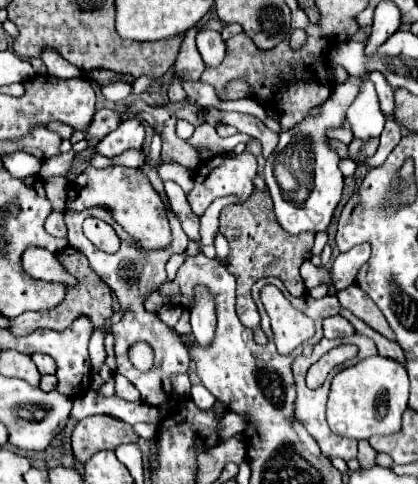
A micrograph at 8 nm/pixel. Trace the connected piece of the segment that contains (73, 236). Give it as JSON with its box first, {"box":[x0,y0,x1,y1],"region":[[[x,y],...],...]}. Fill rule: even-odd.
{"box":[64,210,190,406],"region":[[[64,210],[64,222],[66,222],[66,228],[68,228],[68,242],[72,248],[80,250],[88,262],[92,264],[92,270],[112,288],[114,296],[118,298],[118,304],[120,304],[120,312],[122,312],[122,318],[116,326],[112,326],[108,332],[106,332],[106,364],[110,366],[110,370],[114,374],[122,374],[126,376],[140,392],[142,396],[142,402],[146,404],[152,404],[152,406],[158,406],[162,404],[164,400],[168,400],[168,392],[170,392],[170,374],[174,372],[188,372],[188,364],[190,364],[190,354],[188,354],[188,348],[182,340],[182,336],[170,328],[168,324],[164,324],[154,312],[148,312],[144,308],[144,300],[156,292],[156,288],[160,288],[160,284],[166,280],[166,262],[170,260],[172,254],[182,254],[186,252],[188,248],[188,236],[184,234],[182,226],[180,226],[180,220],[176,218],[174,212],[170,212],[170,224],[172,224],[172,244],[168,248],[162,248],[162,250],[152,250],[152,252],[144,252],[136,240],[132,240],[132,236],[122,228],[118,226],[110,214],[106,214],[106,210],[84,210],[84,212],[74,212],[74,210]],[[88,216],[94,216],[94,218],[100,218],[104,222],[108,222],[116,234],[120,236],[120,250],[114,252],[114,254],[106,254],[102,250],[98,250],[96,246],[92,246],[92,242],[88,242],[88,238],[82,234],[82,222],[84,218]],[[136,342],[146,342],[152,346],[152,352],[154,352],[154,366],[148,370],[148,372],[142,372],[142,370],[136,370],[128,358],[128,350],[132,344]]]}

